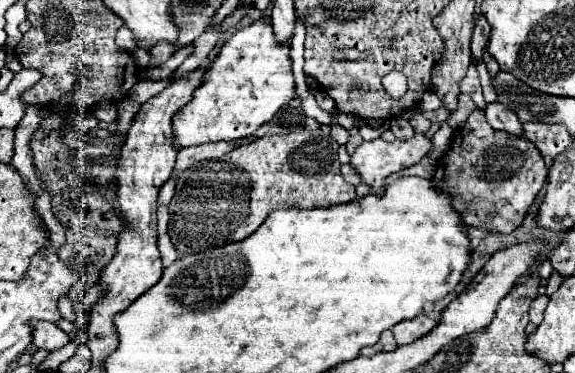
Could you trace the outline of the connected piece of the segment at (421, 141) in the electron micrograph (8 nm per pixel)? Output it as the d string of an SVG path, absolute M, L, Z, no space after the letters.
M415 133L413 139L409 141L399 141L395 139L393 143L387 143L383 139L375 139L375 141L363 141L357 151L351 155L351 167L361 175L361 183L371 187L371 193L375 197L385 193L385 179L391 173L397 173L401 169L407 169L411 165L417 165L431 149L431 141L425 137L425 133Z

